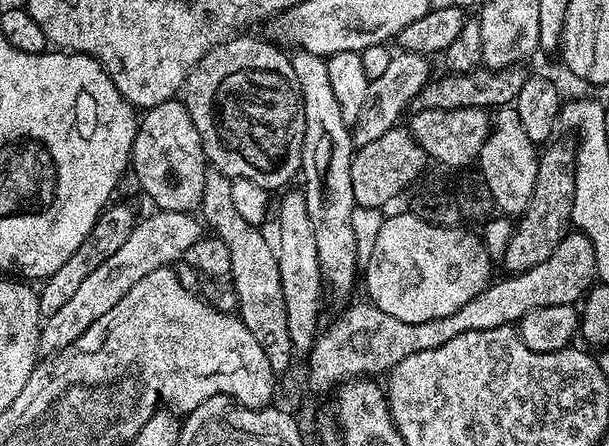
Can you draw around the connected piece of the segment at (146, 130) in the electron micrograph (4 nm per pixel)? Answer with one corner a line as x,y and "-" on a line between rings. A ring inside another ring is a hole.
182,99
166,100
142,113
135,130
129,168
132,173
135,171
144,194
155,203
156,209
194,213
205,194
208,167
201,134
197,134
197,126
193,126
193,118

